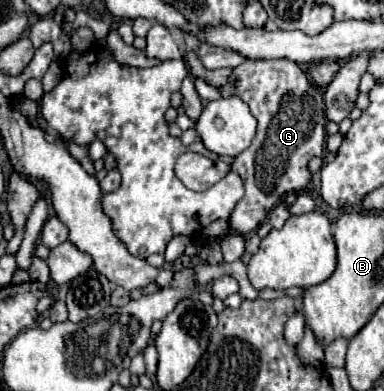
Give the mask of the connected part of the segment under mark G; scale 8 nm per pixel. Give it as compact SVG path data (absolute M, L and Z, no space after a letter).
M244 60L232 70L220 94L240 96L258 120L256 138L232 164L232 170L244 180L246 194L230 216L230 230L250 234L288 192L298 192L312 180L308 162L314 156L322 156L326 148L324 98L306 70L290 60Z

